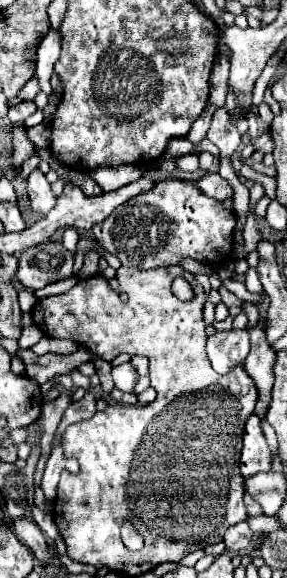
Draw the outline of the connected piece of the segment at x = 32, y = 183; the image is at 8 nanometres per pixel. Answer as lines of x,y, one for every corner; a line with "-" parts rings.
38,169
28,175
28,199
32,211
38,215
48,215
48,211
56,205
56,195
50,191
50,183

